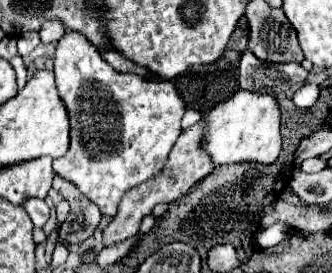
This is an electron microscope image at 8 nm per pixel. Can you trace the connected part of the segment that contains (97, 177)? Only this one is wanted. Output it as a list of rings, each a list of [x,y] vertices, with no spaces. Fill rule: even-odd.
[[[67,32],[57,44],[55,84],[59,90],[59,98],[69,112],[71,144],[65,156],[53,160],[53,170],[57,176],[73,182],[83,196],[95,202],[101,214],[115,216],[121,196],[129,188],[153,178],[155,172],[163,168],[171,146],[181,134],[185,104],[169,80],[145,80],[135,74],[115,72],[101,58],[101,52],[79,32]]]

